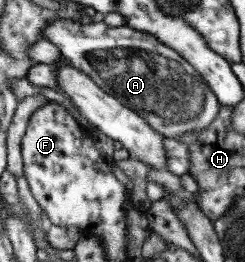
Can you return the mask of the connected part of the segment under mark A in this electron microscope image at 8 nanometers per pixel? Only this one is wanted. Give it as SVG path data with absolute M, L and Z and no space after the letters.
M54 20L45 27L44 39L57 47L66 65L85 73L163 138L201 131L219 113L220 105L203 77L153 35L127 26L108 27L104 21L80 25L72 20Z

